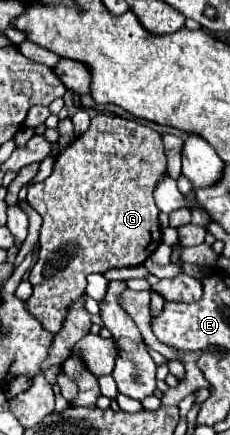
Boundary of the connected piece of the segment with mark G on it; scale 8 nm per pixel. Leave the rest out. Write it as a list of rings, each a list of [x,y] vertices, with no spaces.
[[[99,114],[91,120],[89,130],[57,156],[51,176],[27,188],[29,206],[43,216],[43,226],[39,236],[39,258],[29,272],[33,294],[25,304],[45,330],[54,334],[60,330],[69,304],[85,292],[91,272],[103,274],[111,268],[139,266],[161,244],[159,208],[153,200],[153,190],[165,174],[167,158],[161,134],[135,120]]]

